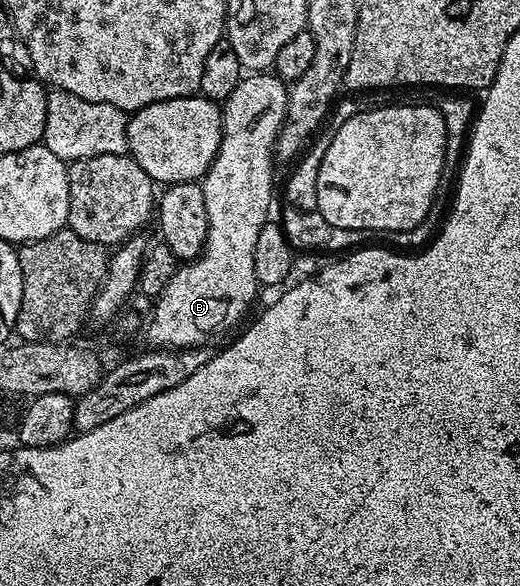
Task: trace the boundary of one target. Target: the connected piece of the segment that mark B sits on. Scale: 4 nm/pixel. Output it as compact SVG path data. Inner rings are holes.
M254 71L243 76L236 91L228 95L221 106L222 142L200 184L204 191L204 207L208 207L208 231L202 253L195 261L183 264L172 275L168 287L153 302L144 325L144 334L154 347L164 349L192 349L207 344L213 333L225 325L238 321L246 308L260 292L256 271L252 267L252 255L256 252L256 238L268 224L270 196L274 193L274 144L286 118L287 82L270 71Z

